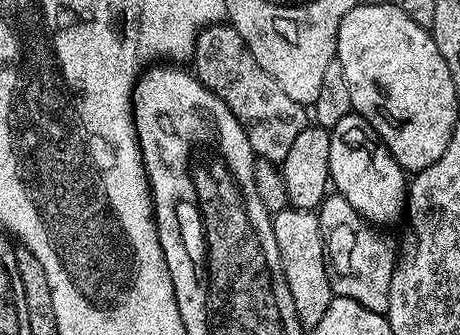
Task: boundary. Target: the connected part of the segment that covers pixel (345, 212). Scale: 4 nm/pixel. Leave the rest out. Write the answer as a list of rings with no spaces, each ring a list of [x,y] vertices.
[[[340,194],[326,195],[319,209],[321,227],[327,233],[325,250],[329,281],[334,297],[342,296],[367,306],[367,310],[388,313],[391,302],[391,278],[395,267],[393,248],[380,236],[378,229],[359,215]]]

